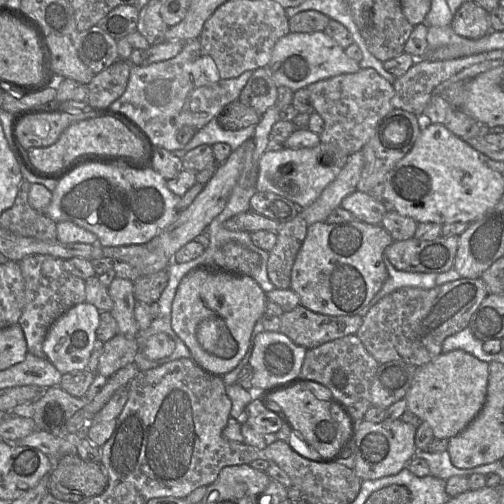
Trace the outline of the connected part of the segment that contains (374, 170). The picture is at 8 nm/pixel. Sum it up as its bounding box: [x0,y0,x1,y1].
[357,114,415,201]

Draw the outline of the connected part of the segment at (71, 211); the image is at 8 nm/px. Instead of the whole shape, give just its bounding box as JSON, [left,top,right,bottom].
[45,163,181,247]

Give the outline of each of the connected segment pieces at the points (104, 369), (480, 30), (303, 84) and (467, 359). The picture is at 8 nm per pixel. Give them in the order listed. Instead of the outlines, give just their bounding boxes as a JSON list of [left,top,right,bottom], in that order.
[[97,334,138,378],[451,1,491,39],[265,31,360,92],[405,350,489,439]]

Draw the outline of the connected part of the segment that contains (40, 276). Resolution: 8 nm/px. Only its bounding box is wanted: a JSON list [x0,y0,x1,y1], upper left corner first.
[18,255,86,358]

